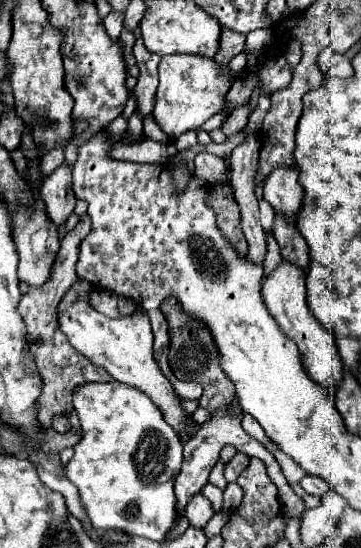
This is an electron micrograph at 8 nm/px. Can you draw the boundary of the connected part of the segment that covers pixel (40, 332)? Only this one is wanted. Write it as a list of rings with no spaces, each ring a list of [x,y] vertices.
[[[83,215],[77,223],[77,227],[73,231],[69,231],[65,235],[65,239],[61,241],[57,259],[51,267],[49,279],[47,283],[43,283],[41,287],[31,287],[29,293],[25,293],[19,301],[17,311],[21,313],[25,327],[27,327],[27,347],[29,347],[29,355],[35,359],[37,371],[41,373],[43,379],[43,389],[41,395],[37,399],[37,423],[43,429],[51,427],[51,419],[53,415],[69,415],[73,411],[71,405],[71,393],[77,385],[81,383],[89,383],[89,381],[99,381],[99,383],[109,383],[115,381],[105,369],[93,365],[87,357],[81,355],[69,345],[67,337],[57,329],[57,315],[55,315],[55,307],[57,301],[61,299],[61,293],[65,293],[65,289],[69,289],[69,285],[73,285],[73,281],[77,279],[75,273],[75,263],[77,263],[77,245],[81,243],[81,239],[89,233],[89,217]]]

